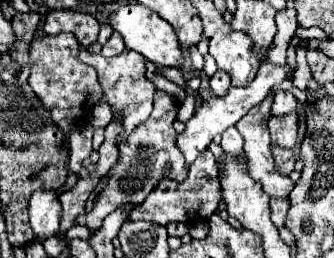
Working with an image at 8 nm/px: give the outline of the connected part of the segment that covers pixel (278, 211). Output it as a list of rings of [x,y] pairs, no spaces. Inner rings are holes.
[[[270,199],[270,209],[272,209],[272,223],[282,229],[286,223],[286,215],[288,215],[288,199]]]

